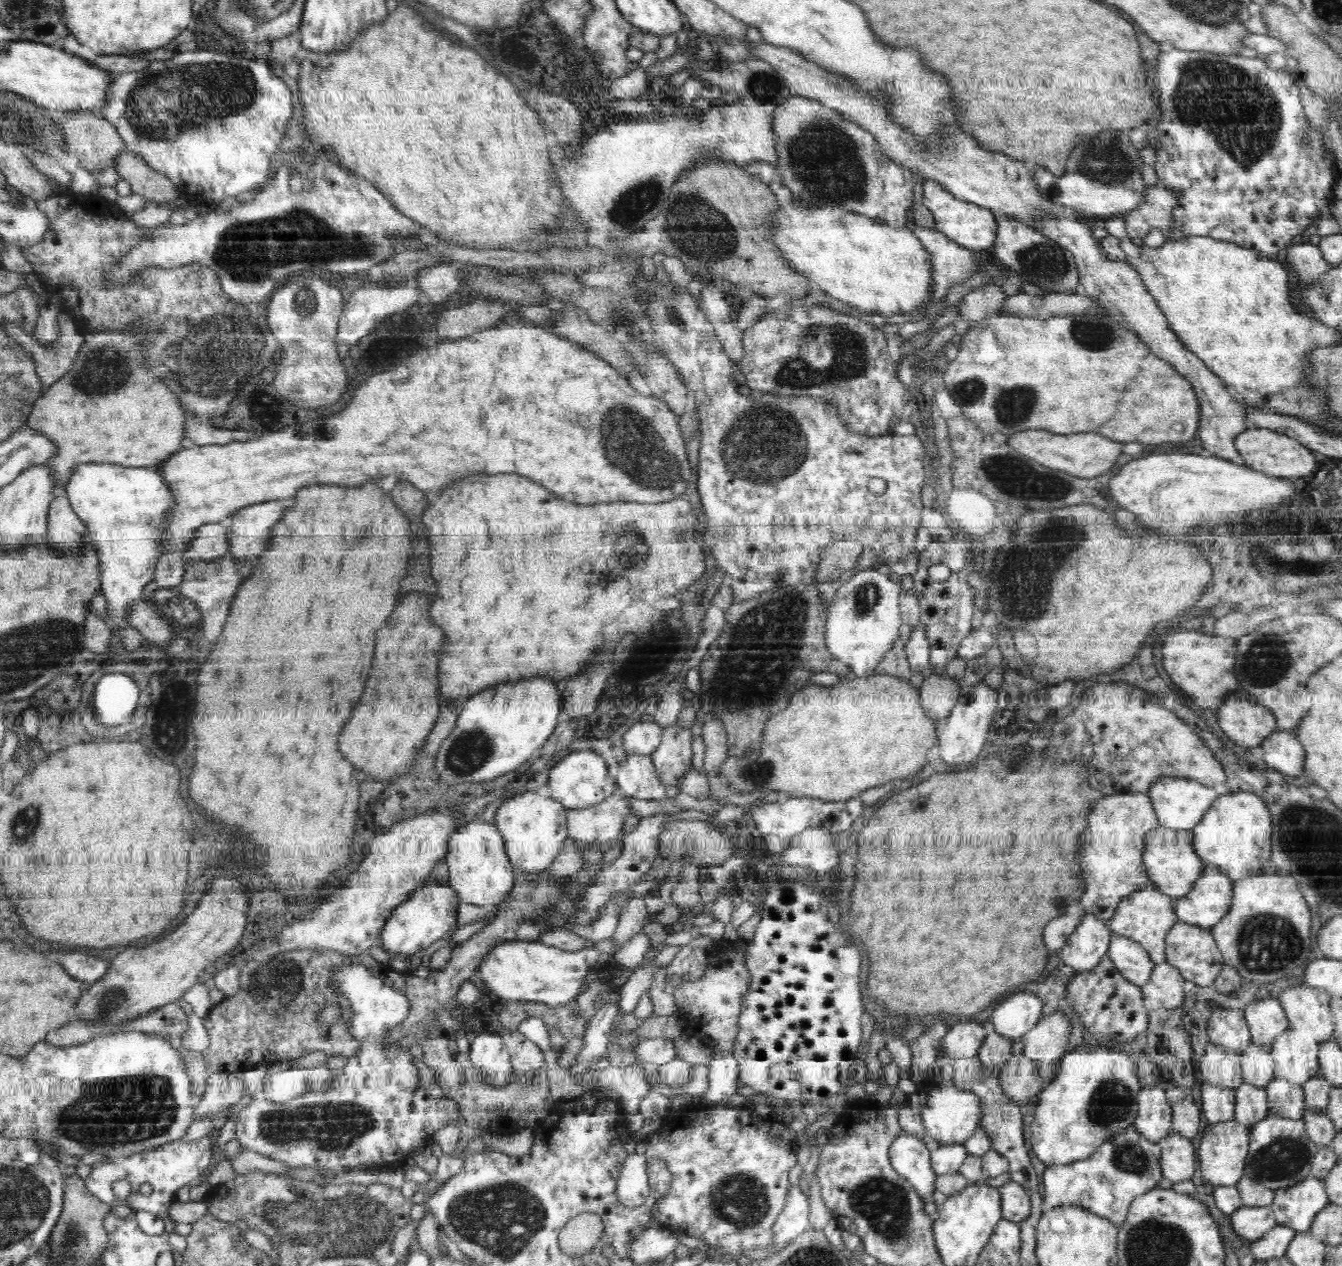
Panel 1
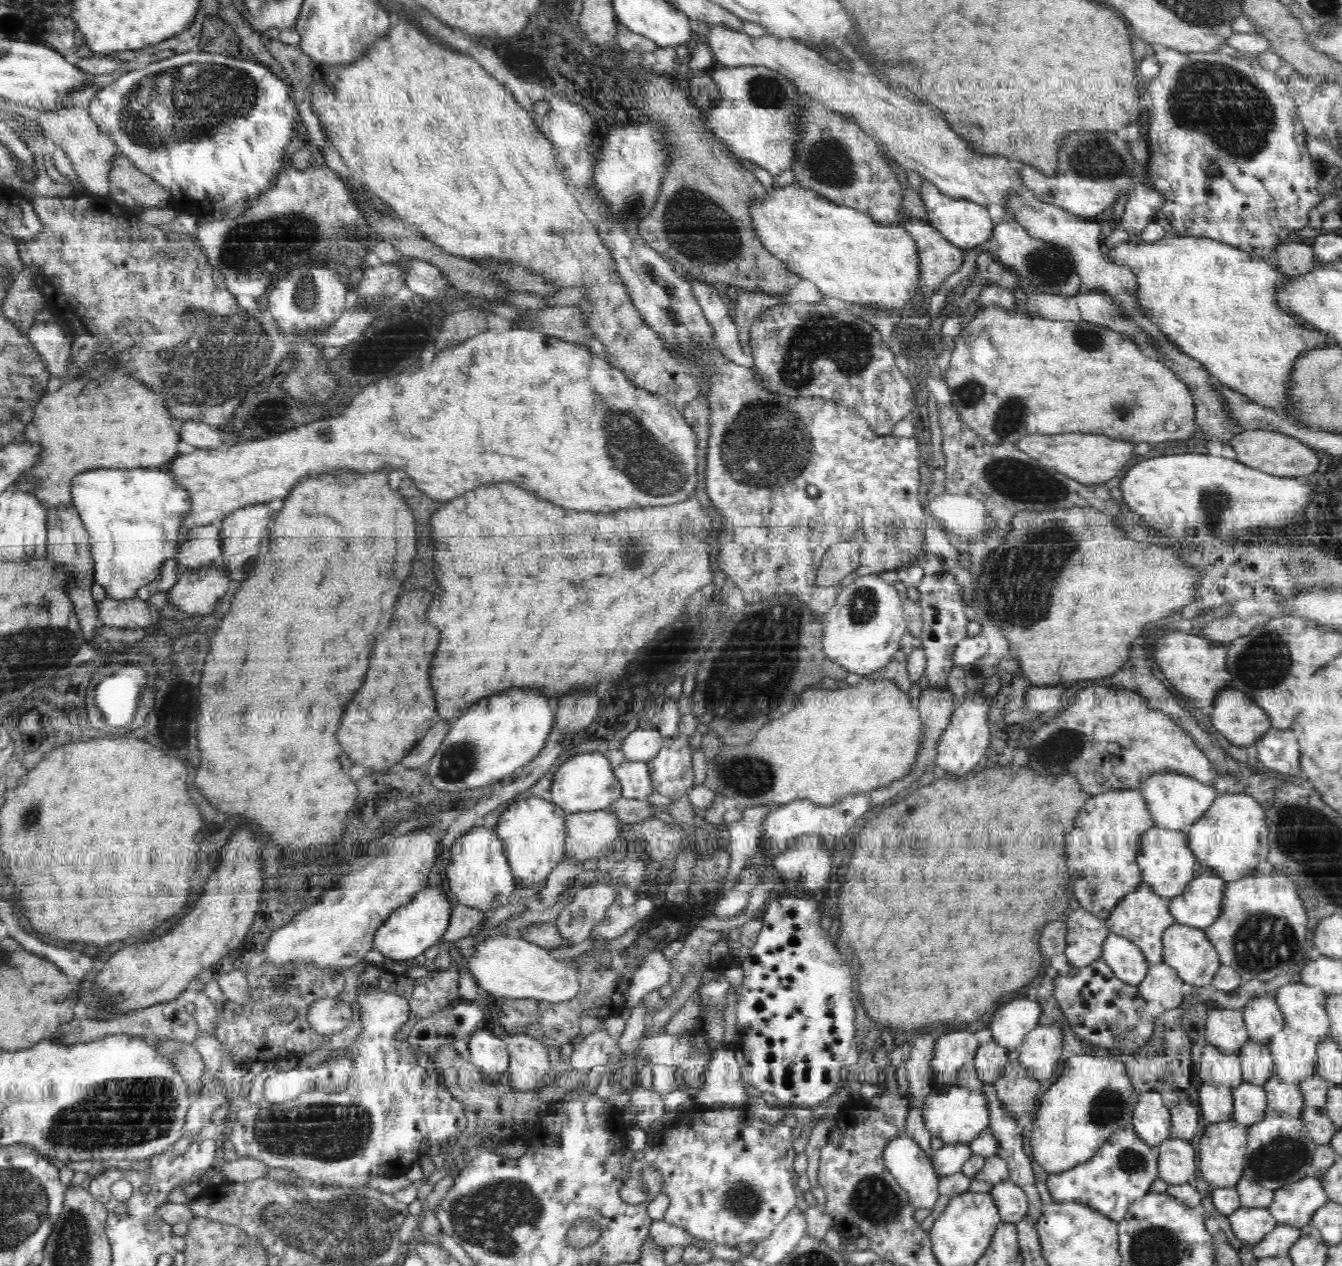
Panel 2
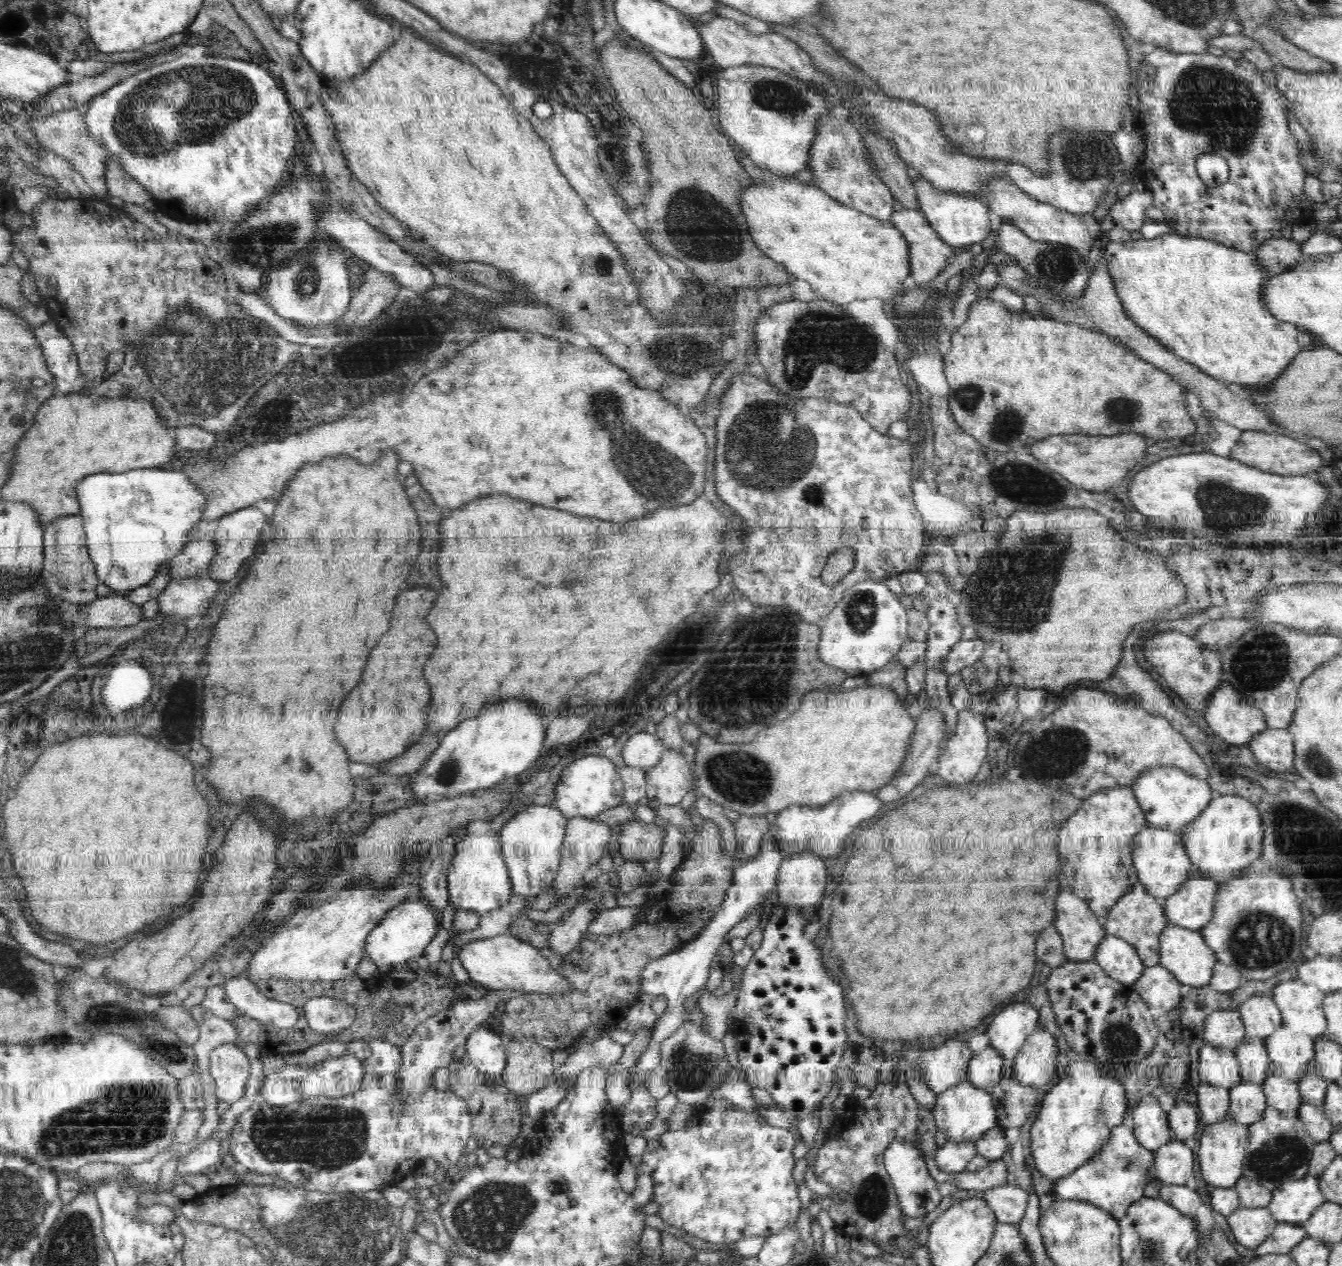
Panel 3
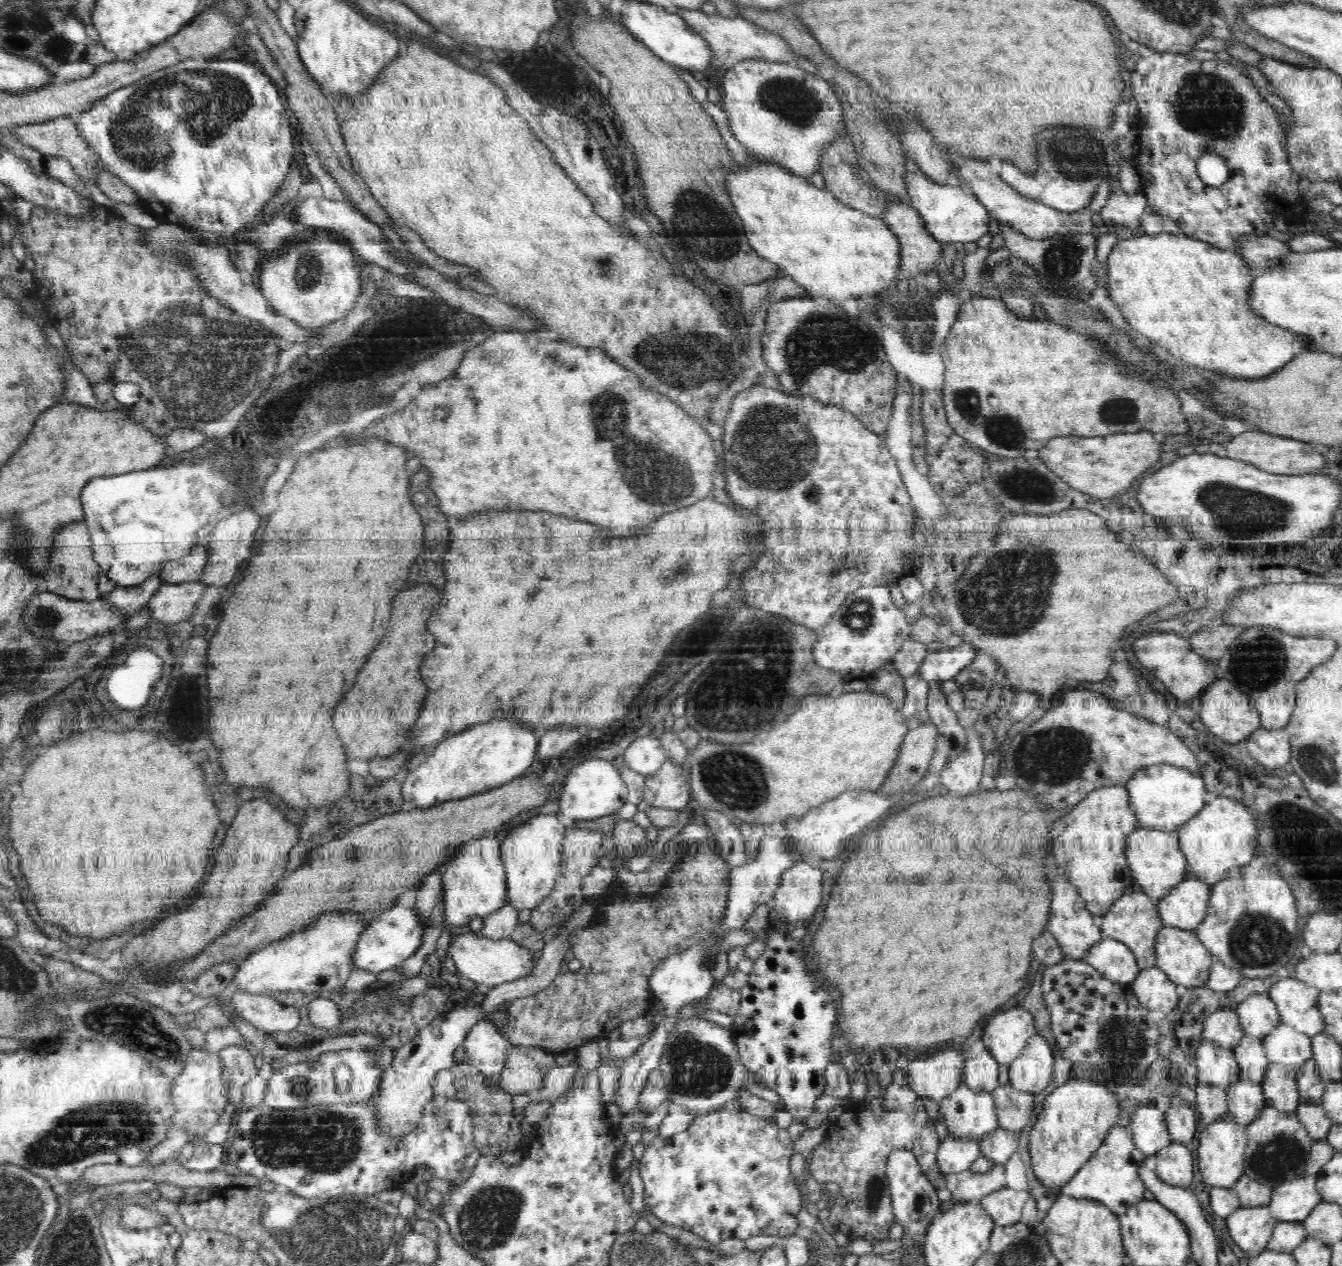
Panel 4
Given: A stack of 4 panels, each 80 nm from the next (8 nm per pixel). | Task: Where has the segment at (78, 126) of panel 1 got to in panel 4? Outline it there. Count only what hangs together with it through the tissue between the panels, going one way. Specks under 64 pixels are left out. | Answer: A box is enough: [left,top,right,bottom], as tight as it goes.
[13,116,104,185]

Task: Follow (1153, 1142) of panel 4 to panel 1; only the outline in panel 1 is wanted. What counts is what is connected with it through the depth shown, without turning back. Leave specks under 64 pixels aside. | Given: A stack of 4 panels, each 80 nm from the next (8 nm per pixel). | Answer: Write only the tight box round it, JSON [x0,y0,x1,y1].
[1133,1085,1173,1143]

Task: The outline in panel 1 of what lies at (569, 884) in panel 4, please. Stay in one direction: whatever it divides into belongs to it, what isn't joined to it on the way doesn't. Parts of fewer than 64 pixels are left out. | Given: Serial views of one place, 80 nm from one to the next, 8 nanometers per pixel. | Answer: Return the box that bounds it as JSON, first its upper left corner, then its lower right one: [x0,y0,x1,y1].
[567,789,631,847]

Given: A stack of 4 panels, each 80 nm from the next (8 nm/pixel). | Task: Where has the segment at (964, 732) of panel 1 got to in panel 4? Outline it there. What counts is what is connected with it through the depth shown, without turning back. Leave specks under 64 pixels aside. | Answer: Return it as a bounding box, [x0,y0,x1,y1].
[940,736,984,794]

